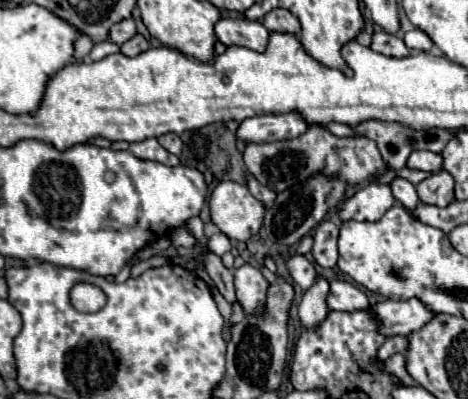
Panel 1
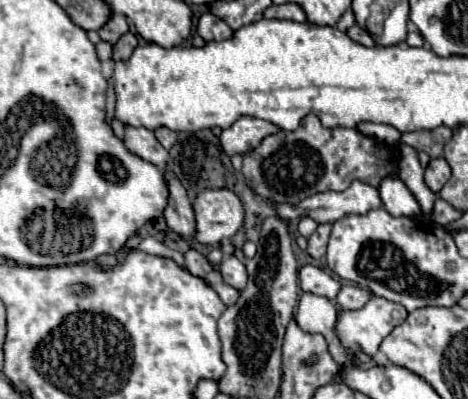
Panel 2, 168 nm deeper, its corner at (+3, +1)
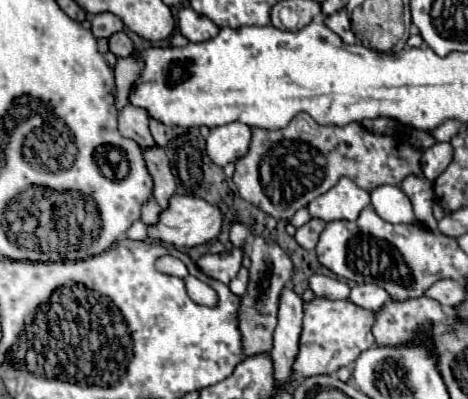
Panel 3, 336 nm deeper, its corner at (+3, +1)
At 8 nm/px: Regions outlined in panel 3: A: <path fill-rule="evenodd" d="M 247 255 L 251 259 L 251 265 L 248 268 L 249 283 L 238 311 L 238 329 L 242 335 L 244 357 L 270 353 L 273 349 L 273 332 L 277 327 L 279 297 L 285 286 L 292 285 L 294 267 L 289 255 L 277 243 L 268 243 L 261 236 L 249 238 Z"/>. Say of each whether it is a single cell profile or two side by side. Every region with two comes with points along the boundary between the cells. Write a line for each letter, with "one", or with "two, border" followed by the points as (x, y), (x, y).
A: one

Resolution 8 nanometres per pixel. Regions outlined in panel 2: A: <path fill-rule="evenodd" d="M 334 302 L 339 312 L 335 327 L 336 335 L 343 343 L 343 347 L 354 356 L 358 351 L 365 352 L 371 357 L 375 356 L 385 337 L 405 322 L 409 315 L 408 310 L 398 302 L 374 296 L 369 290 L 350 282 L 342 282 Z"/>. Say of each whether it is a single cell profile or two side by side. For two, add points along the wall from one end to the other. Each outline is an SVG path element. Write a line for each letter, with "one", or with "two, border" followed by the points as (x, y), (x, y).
A: two, border (372, 295), (359, 309), (341, 310), (339, 312)

